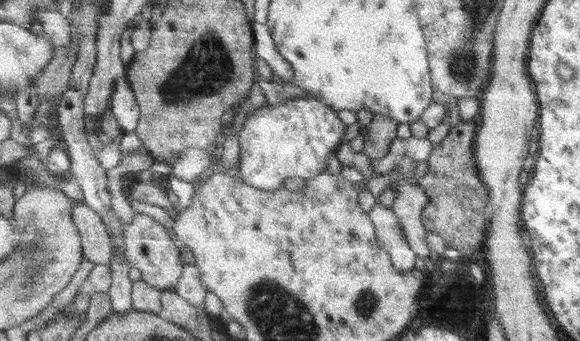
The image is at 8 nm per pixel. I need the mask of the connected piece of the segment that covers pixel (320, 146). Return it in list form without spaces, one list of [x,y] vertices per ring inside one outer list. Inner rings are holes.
[[[305,94],[276,105],[264,104],[248,115],[241,131],[240,169],[242,179],[245,183],[256,186],[258,189],[273,191],[285,188],[287,178],[304,178],[306,180],[317,178],[329,168],[331,156],[337,155],[338,150],[346,143],[345,135],[347,135],[348,128],[351,127],[341,120],[338,110],[322,100]]]

